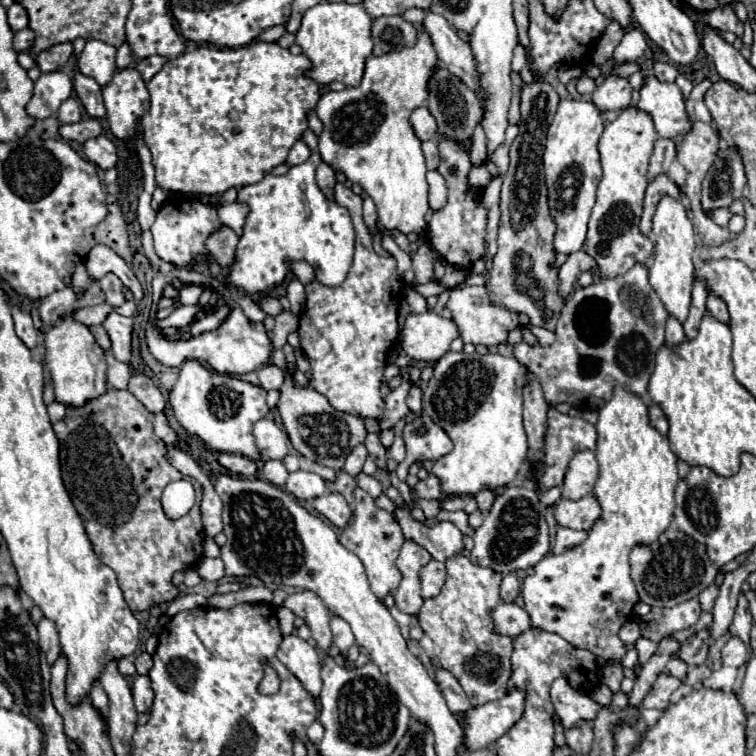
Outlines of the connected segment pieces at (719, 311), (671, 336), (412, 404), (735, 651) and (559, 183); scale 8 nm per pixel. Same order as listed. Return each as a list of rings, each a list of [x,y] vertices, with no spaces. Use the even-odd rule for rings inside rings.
[[[710,295],[708,297],[708,303],[706,303],[706,311],[720,323],[728,323],[730,321],[730,315],[728,315],[728,309],[726,309],[726,303],[716,297],[716,295]]]
[[[668,317],[668,321],[666,321],[666,345],[678,345],[680,341],[684,341],[682,325],[674,317]]]
[[[412,385],[410,387],[410,391],[408,391],[408,407],[416,415],[420,415],[420,411],[422,411],[422,391],[420,391],[420,385]]]
[[[732,637],[732,639],[722,647],[722,663],[724,663],[724,665],[742,667],[742,665],[746,663],[746,659],[748,659],[748,649],[746,649],[746,645],[744,645],[740,639]]]
[[[562,99],[556,111],[554,121],[548,127],[546,145],[544,145],[544,173],[548,187],[548,205],[550,215],[556,223],[554,251],[572,255],[582,249],[586,239],[586,225],[590,209],[596,201],[596,185],[602,177],[598,141],[604,129],[600,111],[592,101],[574,101]]]

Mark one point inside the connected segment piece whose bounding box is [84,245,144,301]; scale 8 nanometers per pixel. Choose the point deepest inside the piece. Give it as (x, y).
(101, 260)

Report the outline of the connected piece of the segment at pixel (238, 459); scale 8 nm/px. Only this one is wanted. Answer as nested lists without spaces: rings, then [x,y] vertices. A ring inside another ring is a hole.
[[[220,453],[220,455],[218,455],[218,463],[220,463],[224,469],[228,469],[228,471],[240,475],[240,477],[252,477],[252,475],[256,475],[256,471],[258,471],[256,463],[250,461],[248,457],[242,457],[242,455]]]

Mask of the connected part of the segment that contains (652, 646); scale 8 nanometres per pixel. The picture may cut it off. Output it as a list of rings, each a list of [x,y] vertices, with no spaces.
[[[642,637],[636,641],[636,649],[638,649],[638,665],[644,665],[656,653],[656,643]]]

